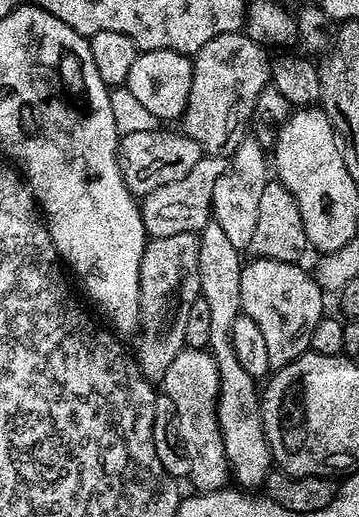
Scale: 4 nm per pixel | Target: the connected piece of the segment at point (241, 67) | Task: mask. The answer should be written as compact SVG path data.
M246 32L213 36L193 55L189 100L181 119L182 133L188 134L207 156L230 156L248 137L253 104L271 81L268 51Z

